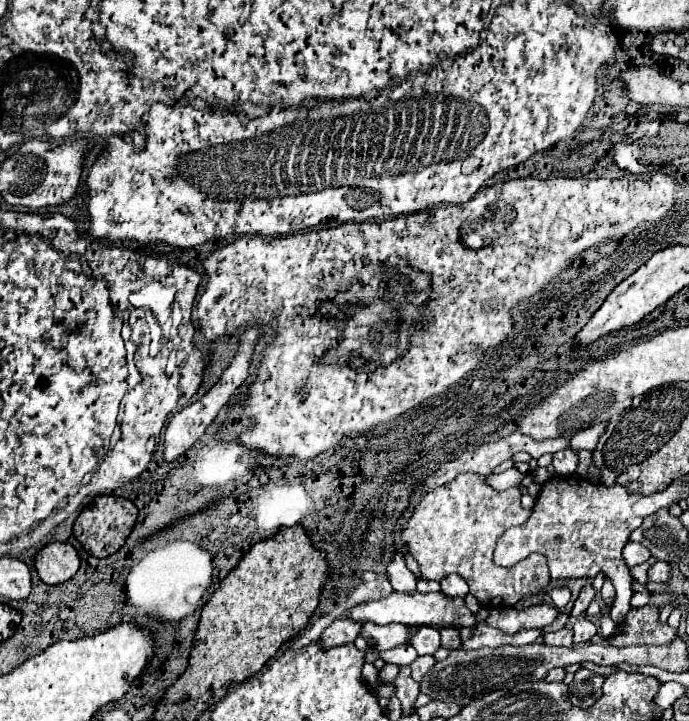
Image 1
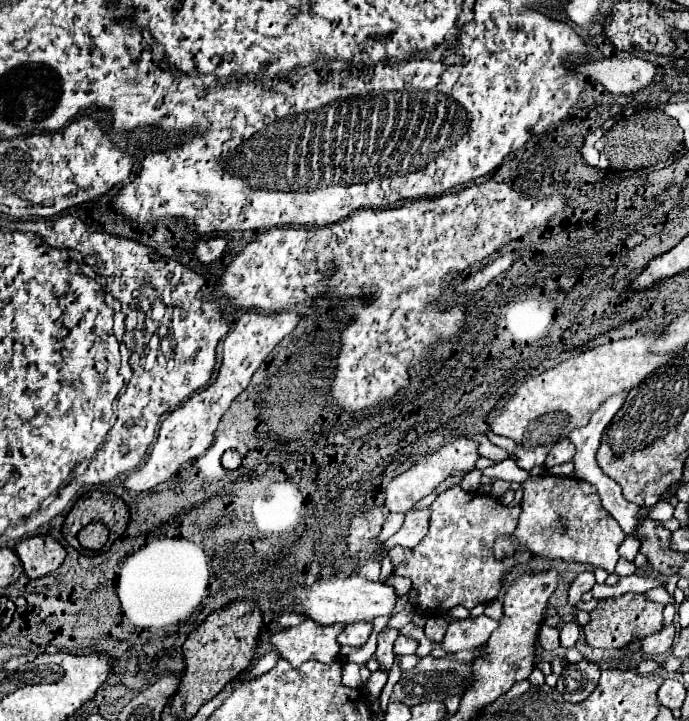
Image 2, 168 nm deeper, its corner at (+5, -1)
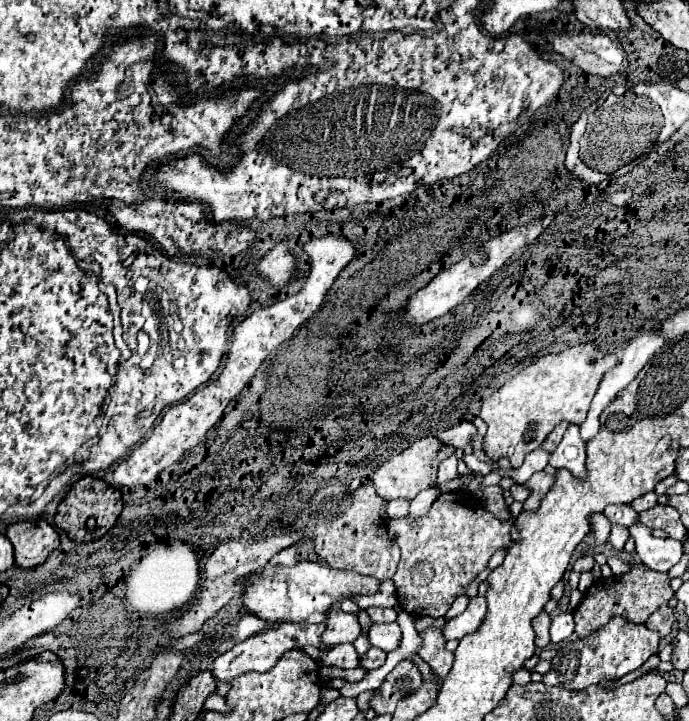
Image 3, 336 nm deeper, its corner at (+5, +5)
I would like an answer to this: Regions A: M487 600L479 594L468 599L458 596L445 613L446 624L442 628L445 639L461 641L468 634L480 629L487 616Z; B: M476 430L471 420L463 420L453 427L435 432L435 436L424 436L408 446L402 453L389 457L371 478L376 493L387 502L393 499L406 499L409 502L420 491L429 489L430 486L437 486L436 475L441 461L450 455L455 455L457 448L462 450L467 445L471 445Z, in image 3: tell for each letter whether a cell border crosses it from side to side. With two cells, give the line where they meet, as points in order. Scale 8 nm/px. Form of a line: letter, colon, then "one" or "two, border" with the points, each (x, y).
A: two, border (470, 599), (462, 612), (446, 620)
B: two, border (435, 437), (448, 444), (452, 444), (456, 448)

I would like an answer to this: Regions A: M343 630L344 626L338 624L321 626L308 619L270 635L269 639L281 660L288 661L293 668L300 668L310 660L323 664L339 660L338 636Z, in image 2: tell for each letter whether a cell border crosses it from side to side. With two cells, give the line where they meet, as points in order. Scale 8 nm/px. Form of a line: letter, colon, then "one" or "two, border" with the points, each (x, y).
A: one

